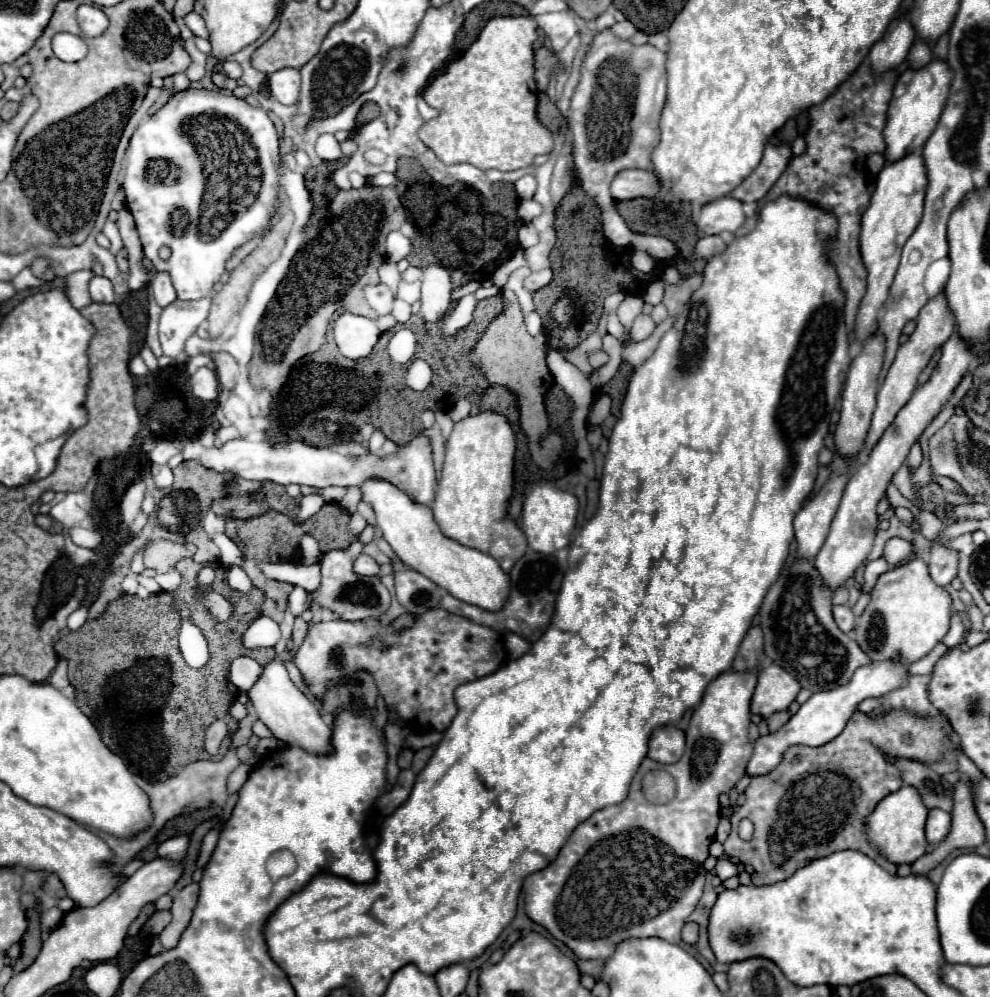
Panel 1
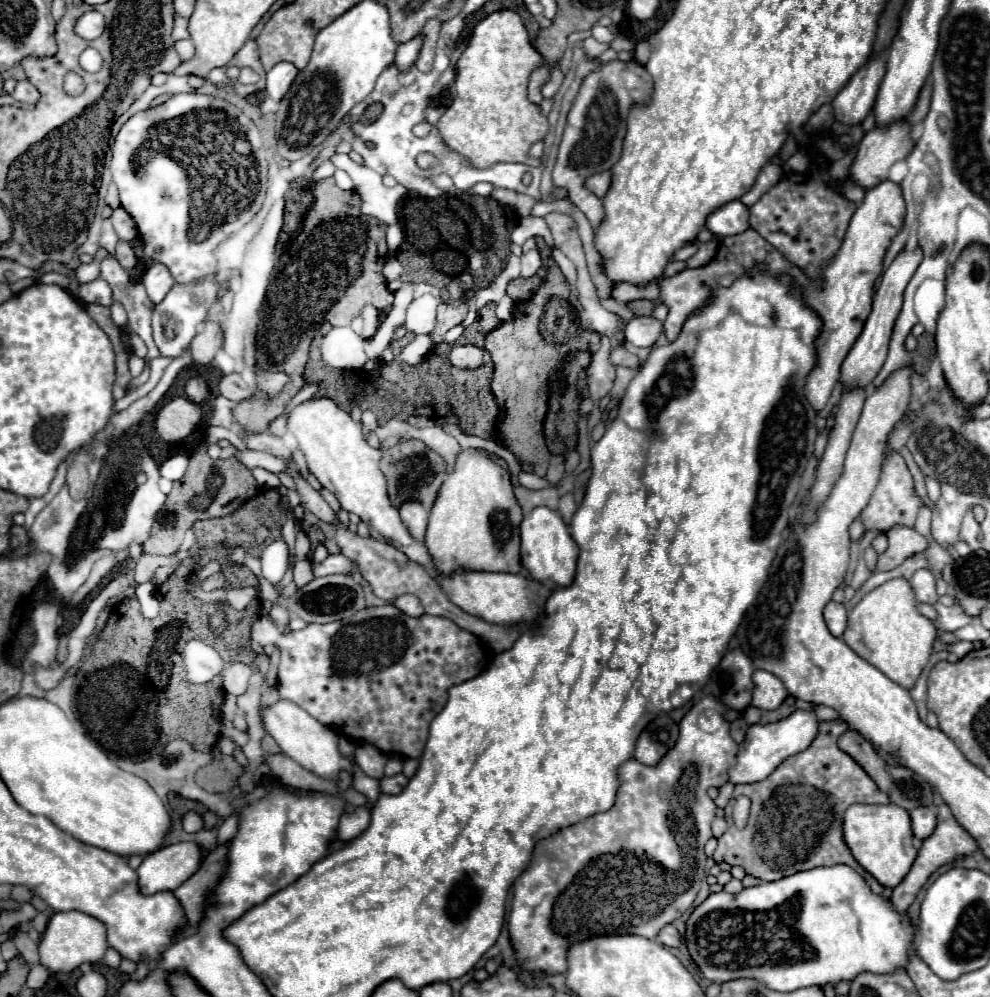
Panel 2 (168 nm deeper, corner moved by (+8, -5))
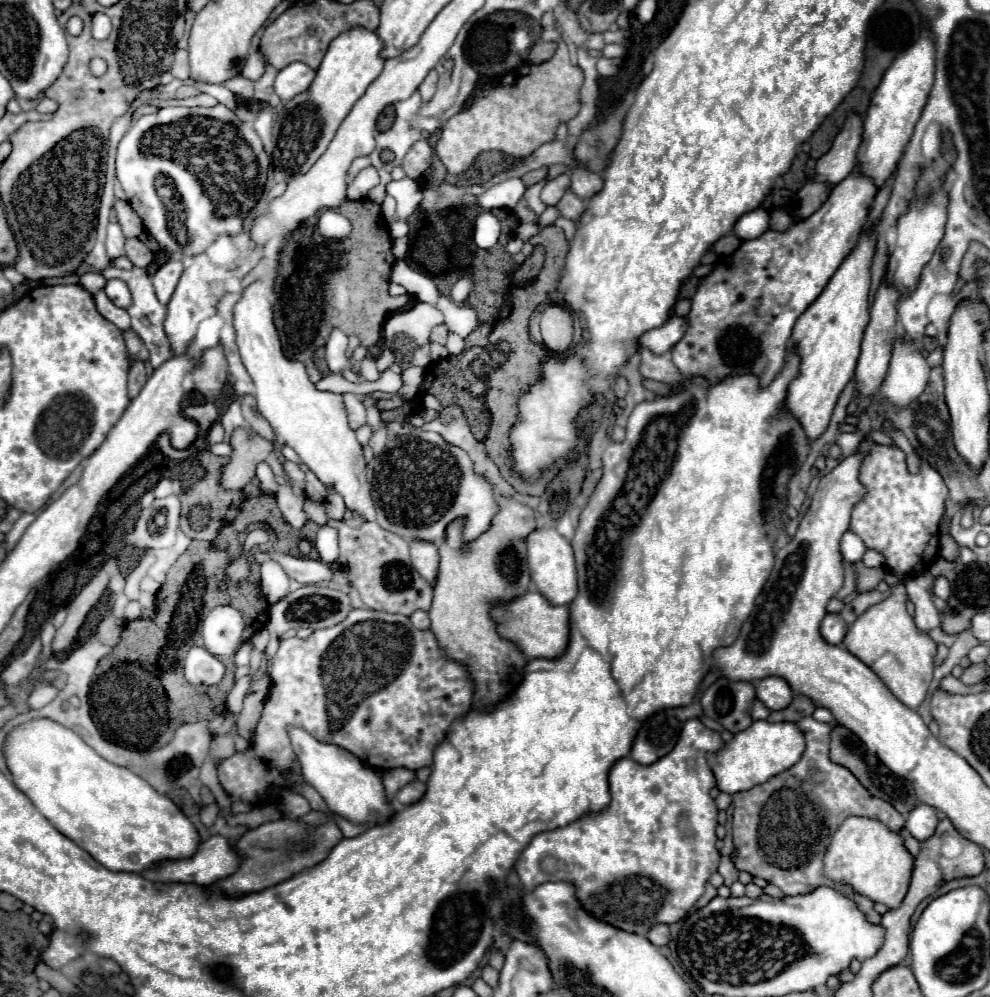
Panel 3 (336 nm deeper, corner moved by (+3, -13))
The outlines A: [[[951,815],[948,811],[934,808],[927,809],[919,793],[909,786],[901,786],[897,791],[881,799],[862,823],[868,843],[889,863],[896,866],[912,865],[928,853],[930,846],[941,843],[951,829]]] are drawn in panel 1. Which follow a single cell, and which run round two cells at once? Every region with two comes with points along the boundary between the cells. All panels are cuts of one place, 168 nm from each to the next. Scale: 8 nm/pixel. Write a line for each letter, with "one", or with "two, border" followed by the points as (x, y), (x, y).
A: two, border (929, 809), (925, 821), (924, 835), (930, 845)

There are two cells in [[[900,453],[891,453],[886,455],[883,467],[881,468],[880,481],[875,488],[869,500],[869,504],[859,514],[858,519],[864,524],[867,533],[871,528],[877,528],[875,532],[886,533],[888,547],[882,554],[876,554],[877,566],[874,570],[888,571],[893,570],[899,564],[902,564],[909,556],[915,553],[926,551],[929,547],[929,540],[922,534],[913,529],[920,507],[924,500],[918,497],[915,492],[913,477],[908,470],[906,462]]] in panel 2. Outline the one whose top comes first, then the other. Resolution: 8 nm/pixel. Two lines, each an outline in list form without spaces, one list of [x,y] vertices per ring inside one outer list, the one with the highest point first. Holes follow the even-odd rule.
[[[900,453],[887,454],[886,459],[884,459],[880,481],[871,496],[871,500],[869,500],[869,504],[865,506],[858,517],[863,522],[867,533],[871,532],[871,528],[877,528],[875,532],[886,533],[889,528],[897,524],[908,527],[915,525],[924,500],[916,495],[913,477],[903,459]]]
[[[897,524],[889,528],[886,532],[888,547],[882,554],[876,554],[877,566],[874,570],[888,571],[893,570],[902,564],[909,556],[915,553],[926,551],[929,547],[929,540],[922,534],[917,533],[913,527]]]

